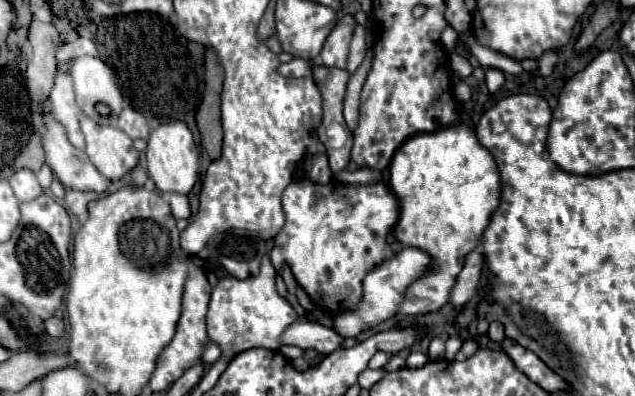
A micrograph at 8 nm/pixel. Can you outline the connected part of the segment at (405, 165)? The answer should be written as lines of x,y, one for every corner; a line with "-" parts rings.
461,123
455,127
445,127
433,133
421,133
407,139
395,153
389,173
389,185
401,203
401,217
395,225
395,237
403,245
419,247
433,257
431,271
407,289
405,299
401,303
401,313
425,315
441,309
449,301
449,291
463,267
465,255
477,247
495,207
499,207
499,169
495,167
495,159
491,159
491,153
477,141
475,131
467,123

